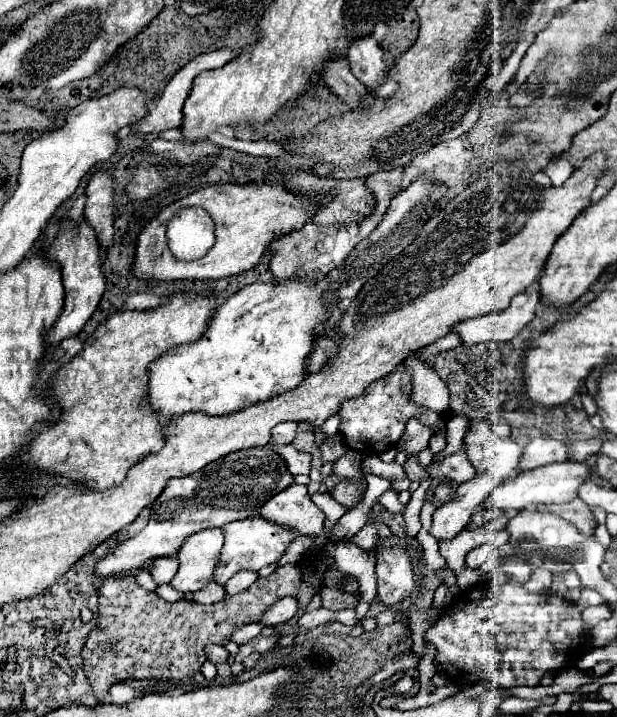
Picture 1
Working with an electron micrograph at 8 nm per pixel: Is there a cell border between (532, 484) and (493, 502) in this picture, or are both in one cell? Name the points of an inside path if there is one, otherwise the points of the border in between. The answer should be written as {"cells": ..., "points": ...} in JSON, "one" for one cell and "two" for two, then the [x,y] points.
{"cells":"one","points":[[513,495]]}

